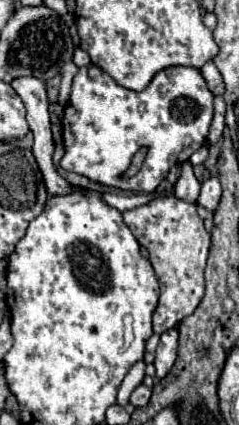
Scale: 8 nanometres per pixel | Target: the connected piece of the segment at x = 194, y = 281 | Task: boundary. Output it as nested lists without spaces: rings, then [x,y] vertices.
[[[173,195],[157,197],[137,209],[123,213],[125,225],[131,229],[139,245],[147,247],[155,275],[159,277],[161,295],[153,311],[153,331],[163,333],[191,315],[205,293],[205,263],[211,245],[211,233],[203,227],[195,203],[181,201]]]

